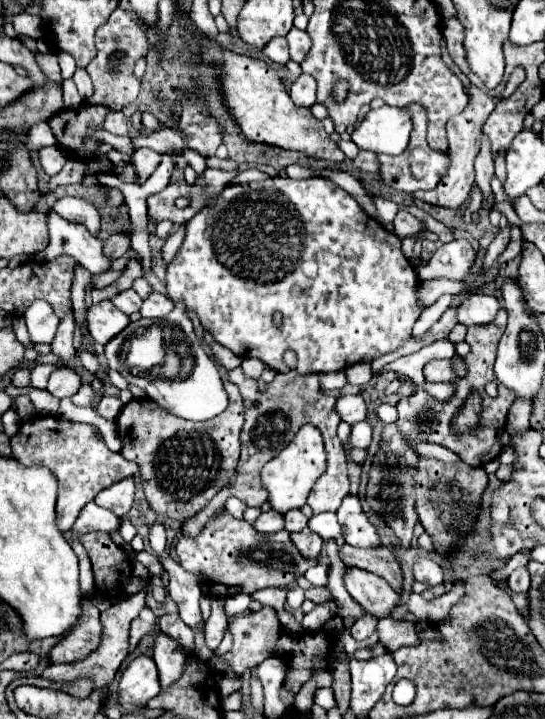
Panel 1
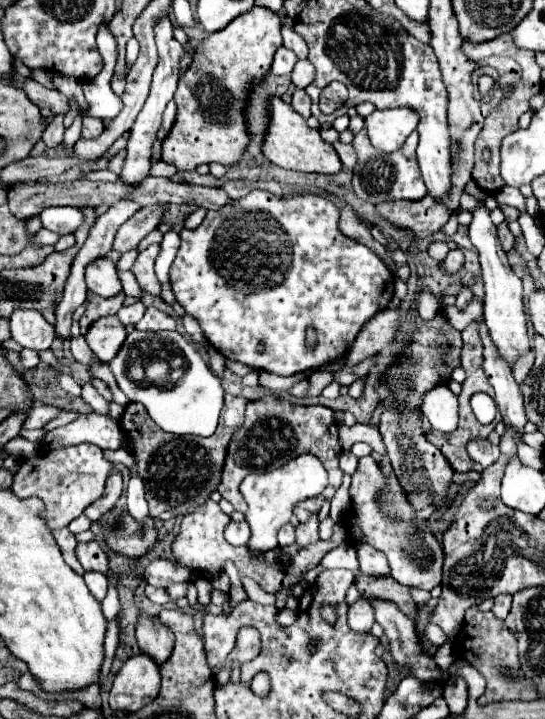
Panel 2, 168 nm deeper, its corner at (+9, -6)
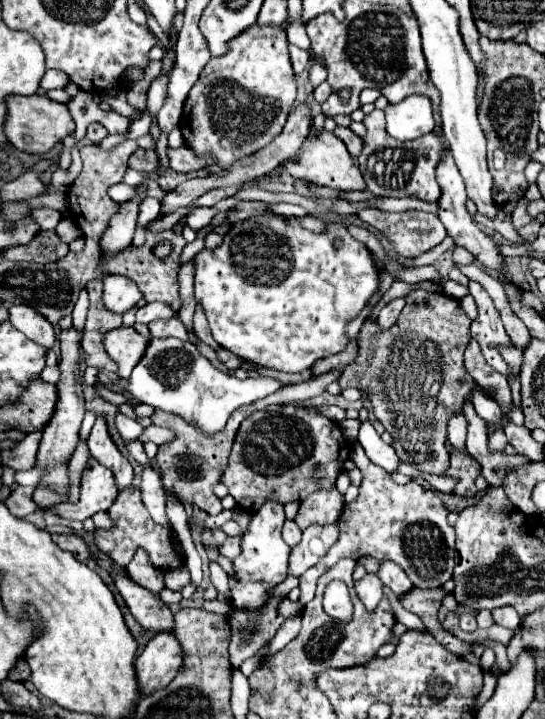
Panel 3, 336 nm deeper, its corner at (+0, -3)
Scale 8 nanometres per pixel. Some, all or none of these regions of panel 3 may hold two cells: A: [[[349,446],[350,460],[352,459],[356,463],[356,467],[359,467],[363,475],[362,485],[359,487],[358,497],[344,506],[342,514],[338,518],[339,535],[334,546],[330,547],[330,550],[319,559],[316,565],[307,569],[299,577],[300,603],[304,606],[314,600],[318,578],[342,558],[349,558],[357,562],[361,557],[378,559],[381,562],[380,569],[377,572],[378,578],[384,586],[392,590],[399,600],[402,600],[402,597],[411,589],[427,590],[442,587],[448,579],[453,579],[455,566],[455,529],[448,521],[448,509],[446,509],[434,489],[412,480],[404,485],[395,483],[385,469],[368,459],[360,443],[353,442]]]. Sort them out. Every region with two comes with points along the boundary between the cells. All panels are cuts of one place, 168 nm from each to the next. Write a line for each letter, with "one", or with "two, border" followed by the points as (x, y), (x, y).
A: two, border (380, 561), (388, 559), (395, 562), (415, 587)

